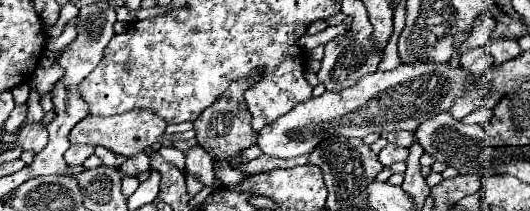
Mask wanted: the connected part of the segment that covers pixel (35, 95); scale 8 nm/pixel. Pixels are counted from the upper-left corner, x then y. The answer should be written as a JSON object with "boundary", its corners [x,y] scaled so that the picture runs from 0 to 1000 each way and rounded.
{"boundary":[[[70,422],[57,427],[55,464],[51,474],[51,550],[47,573],[40,588],[34,626],[49,588],[77,573],[83,555],[81,517],[75,498],[75,450]]]}

